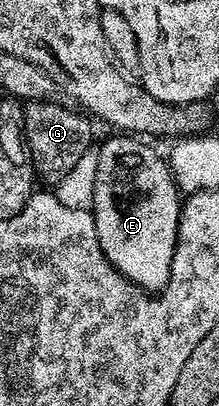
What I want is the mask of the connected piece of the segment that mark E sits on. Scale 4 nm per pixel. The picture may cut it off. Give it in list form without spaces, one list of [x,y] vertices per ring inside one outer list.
[[[111,135],[97,149],[97,179],[93,183],[93,203],[97,239],[105,259],[138,289],[155,295],[166,285],[171,274],[172,253],[179,234],[181,192],[171,177],[168,162],[146,140],[135,135]]]

